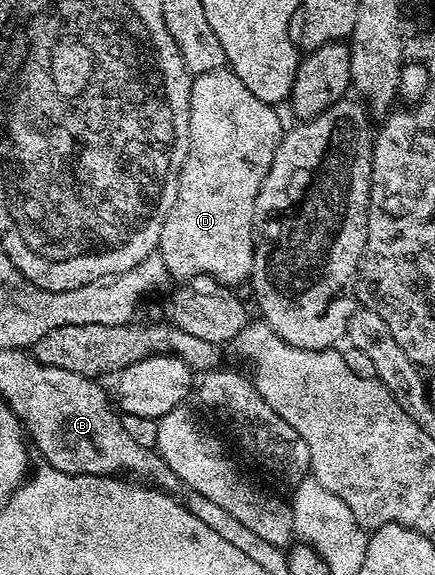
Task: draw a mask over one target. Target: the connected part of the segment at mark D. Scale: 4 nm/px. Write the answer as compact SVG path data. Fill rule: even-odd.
M225 66L218 70L210 70L209 72L199 73L192 80L192 89L190 90L190 126L188 127L188 153L184 159L184 164L180 168L180 177L178 178L178 194L174 206L170 210L170 214L166 218L166 222L162 226L162 234L160 235L160 246L158 255L164 263L164 271L169 277L172 276L176 282L188 282L191 276L213 276L213 281L219 282L224 286L236 286L232 284L240 284L249 279L252 275L252 260L256 256L256 245L258 236L252 233L254 229L254 221L256 218L256 199L260 193L262 182L266 178L266 174L270 170L270 166L274 162L274 154L280 145L282 135L282 127L280 128L280 116L275 107L266 102L262 102L258 98L254 98L254 94L250 94L250 90L246 90L246 82L242 82L242 78L238 78L238 74L232 72L231 67Z

